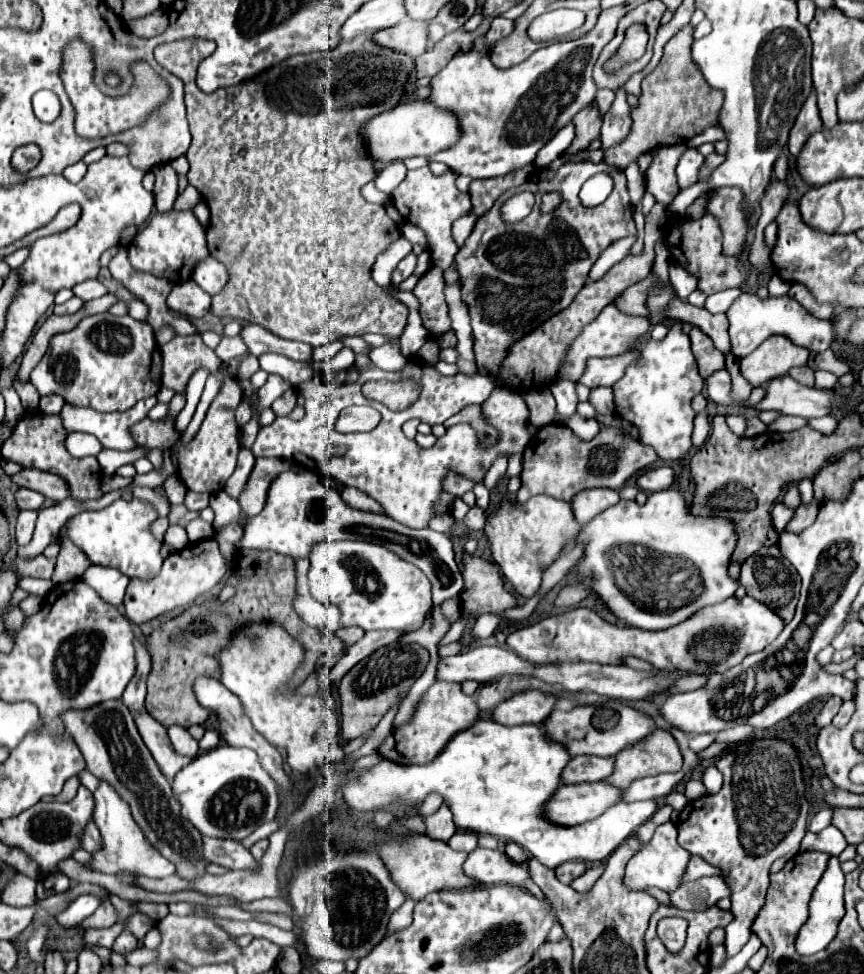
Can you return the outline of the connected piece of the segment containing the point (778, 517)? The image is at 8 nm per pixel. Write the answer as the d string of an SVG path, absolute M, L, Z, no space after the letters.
M774 505L772 509L772 521L774 521L774 527L776 531L782 531L786 527L786 523L792 519L792 509L784 507L784 505Z

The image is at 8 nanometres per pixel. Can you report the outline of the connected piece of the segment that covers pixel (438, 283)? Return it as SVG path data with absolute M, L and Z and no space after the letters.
M430 267L416 283L414 295L420 303L422 325L432 337L440 337L452 329L448 317L448 305L444 301L444 277L438 267Z

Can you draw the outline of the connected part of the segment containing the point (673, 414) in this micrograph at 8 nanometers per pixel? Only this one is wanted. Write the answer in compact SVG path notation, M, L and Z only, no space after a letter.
M674 323L662 341L646 339L632 343L636 361L632 361L624 377L612 387L618 415L638 429L638 441L652 447L662 461L684 457L692 449L692 419L690 401L702 391L702 377L690 349L688 335L682 333L680 323Z

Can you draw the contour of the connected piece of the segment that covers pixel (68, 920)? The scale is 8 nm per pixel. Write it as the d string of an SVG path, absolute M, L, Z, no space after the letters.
M82 895L82 897L74 899L60 913L60 919L56 919L56 923L60 927L76 927L76 923L82 923L84 919L88 919L100 905L102 905L102 899L98 899L94 895Z

